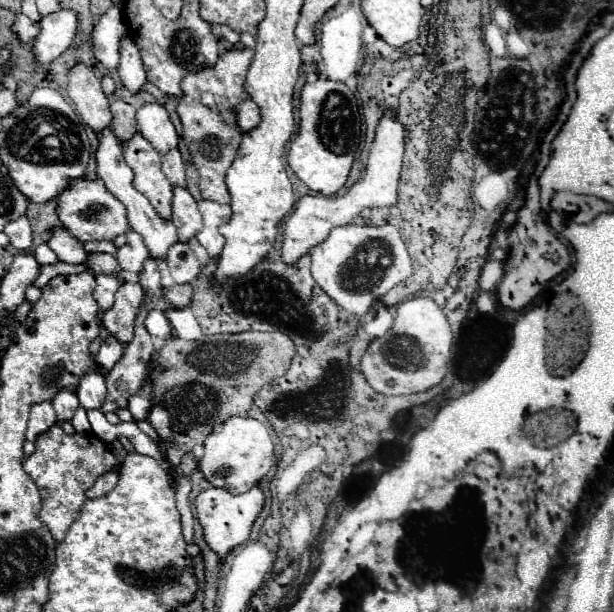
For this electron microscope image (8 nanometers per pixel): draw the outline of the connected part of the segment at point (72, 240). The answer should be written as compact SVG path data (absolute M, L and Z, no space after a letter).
M54 229L48 245L58 255L58 259L64 263L80 265L86 261L86 253L82 249L82 243L64 229Z

